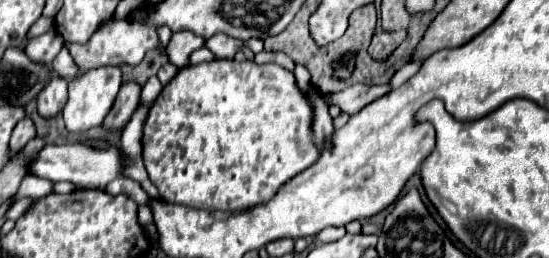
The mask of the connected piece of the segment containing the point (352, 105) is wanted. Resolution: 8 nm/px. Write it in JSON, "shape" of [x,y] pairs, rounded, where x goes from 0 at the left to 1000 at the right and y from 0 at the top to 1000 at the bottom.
{"shape":[[[647,326],[636,333],[621,357],[588,372],[596,403],[614,403],[625,434],[632,442],[650,442],[654,426],[661,426],[672,395],[694,380],[698,364],[705,364],[712,341],[709,333],[665,333],[665,326]]]}

